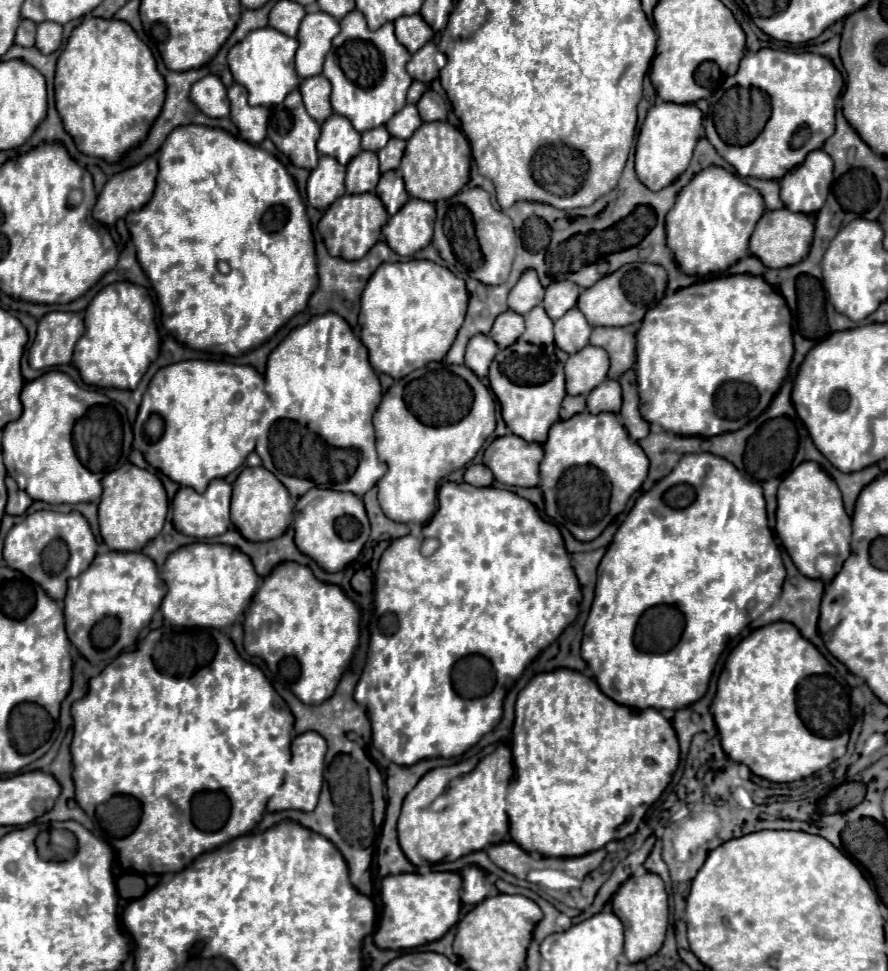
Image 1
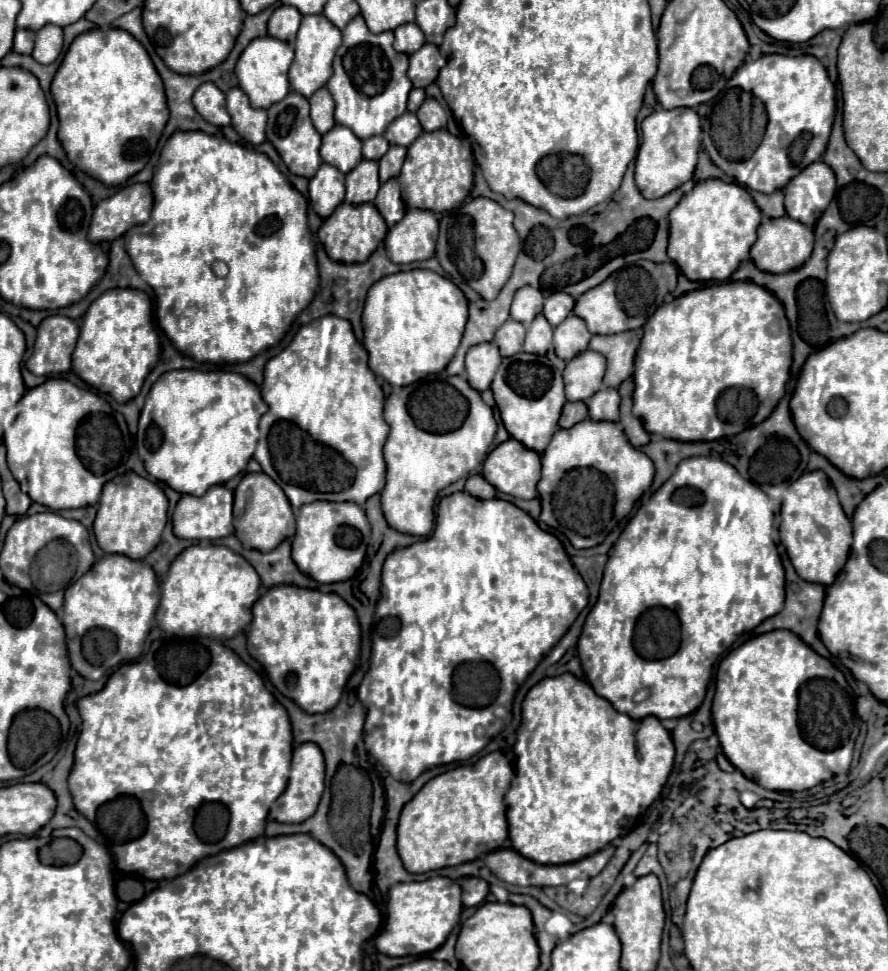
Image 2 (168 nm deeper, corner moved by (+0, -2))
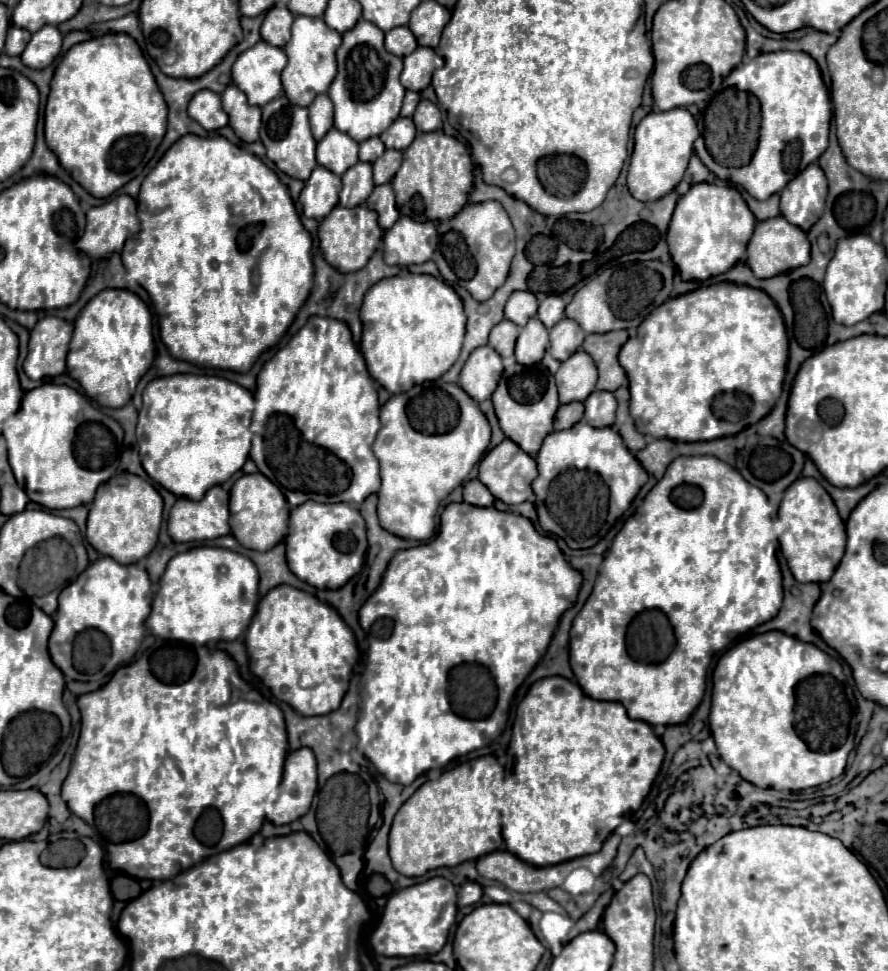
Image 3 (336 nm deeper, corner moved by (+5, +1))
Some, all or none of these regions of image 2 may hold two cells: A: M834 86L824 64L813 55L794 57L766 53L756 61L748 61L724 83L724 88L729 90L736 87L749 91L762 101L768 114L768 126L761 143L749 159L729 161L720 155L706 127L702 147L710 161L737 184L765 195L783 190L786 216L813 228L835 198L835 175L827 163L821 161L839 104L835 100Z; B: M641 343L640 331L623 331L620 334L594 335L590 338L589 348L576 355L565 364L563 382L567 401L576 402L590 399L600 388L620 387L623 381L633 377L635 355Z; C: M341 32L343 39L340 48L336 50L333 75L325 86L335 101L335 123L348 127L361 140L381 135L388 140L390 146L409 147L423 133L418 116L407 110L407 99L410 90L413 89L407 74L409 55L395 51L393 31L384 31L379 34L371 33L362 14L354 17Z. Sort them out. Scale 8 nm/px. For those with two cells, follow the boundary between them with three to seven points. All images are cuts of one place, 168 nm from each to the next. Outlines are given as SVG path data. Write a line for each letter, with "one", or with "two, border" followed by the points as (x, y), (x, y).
A: two, border (820, 160), (809, 163), (783, 189)
B: two, border (588, 348), (598, 352), (606, 363), (602, 377), (603, 386)
C: two, border (407, 110), (388, 125), (383, 135)

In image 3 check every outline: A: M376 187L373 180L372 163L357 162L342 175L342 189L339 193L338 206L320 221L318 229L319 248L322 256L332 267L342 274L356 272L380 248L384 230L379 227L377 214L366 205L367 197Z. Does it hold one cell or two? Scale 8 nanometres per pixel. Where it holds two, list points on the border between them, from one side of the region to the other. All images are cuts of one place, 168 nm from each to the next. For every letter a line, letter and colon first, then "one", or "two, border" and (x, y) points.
A: two, border (338, 205), (341, 204), (344, 207), (365, 205)

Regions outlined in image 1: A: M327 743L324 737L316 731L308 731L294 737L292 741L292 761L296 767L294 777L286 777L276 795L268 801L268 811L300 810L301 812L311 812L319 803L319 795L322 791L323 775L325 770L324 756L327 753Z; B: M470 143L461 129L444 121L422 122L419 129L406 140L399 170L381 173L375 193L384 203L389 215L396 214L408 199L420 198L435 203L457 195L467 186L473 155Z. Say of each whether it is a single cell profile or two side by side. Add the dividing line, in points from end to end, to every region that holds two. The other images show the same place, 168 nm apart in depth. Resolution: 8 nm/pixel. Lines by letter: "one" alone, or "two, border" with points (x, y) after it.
A: one
B: two, border (399, 170), (404, 188), (410, 198)

